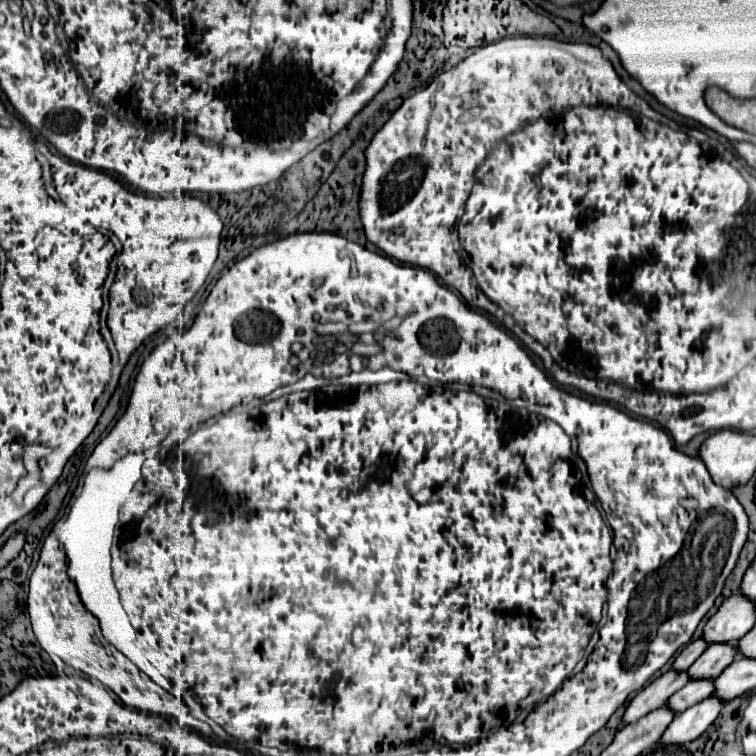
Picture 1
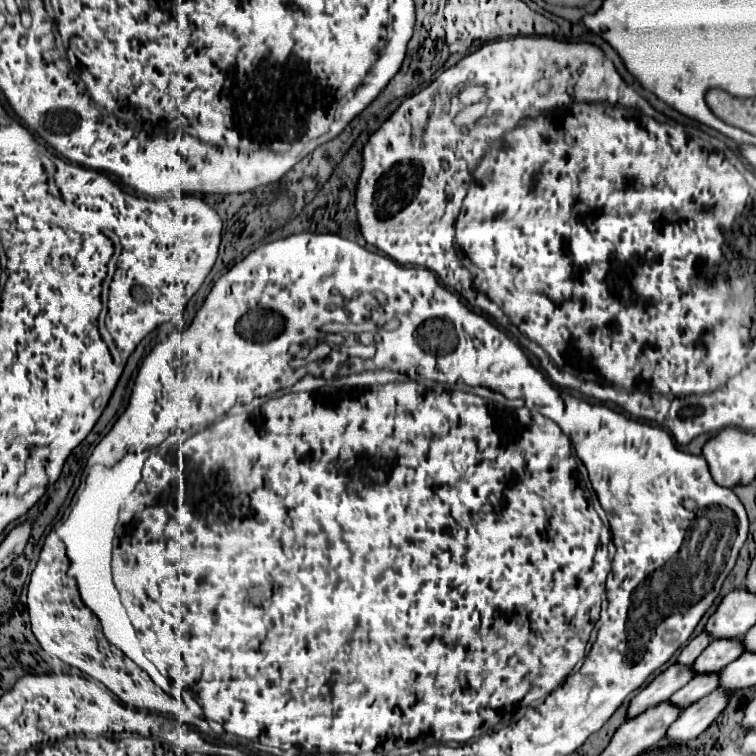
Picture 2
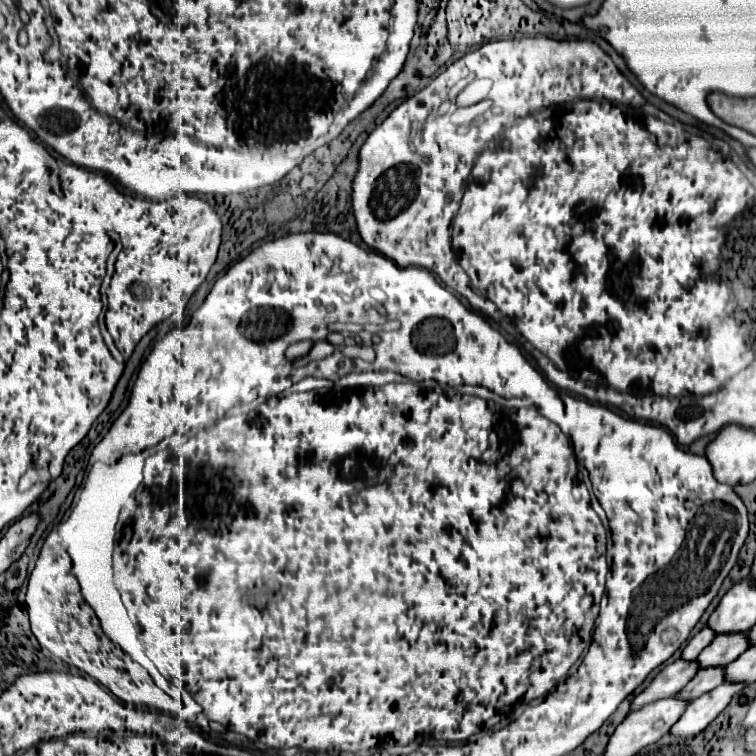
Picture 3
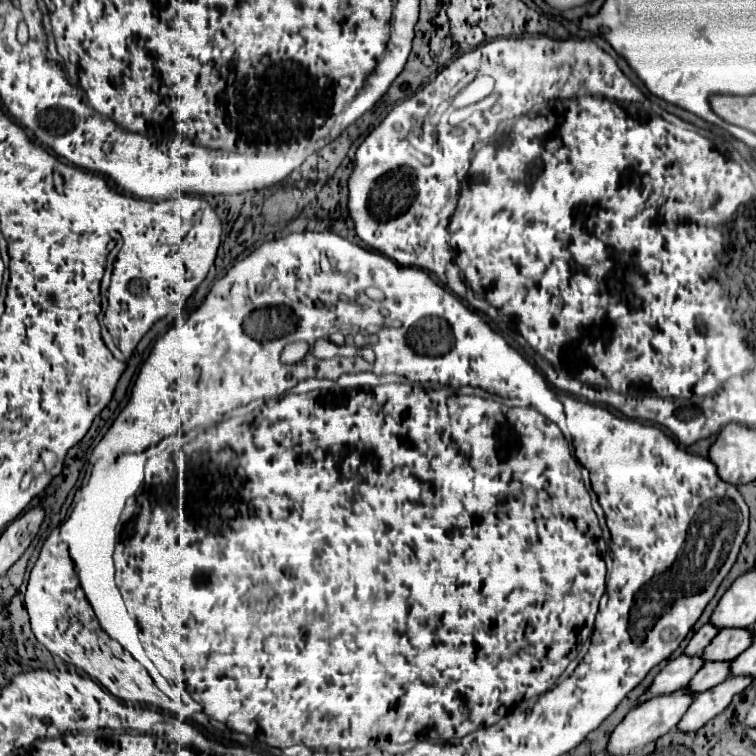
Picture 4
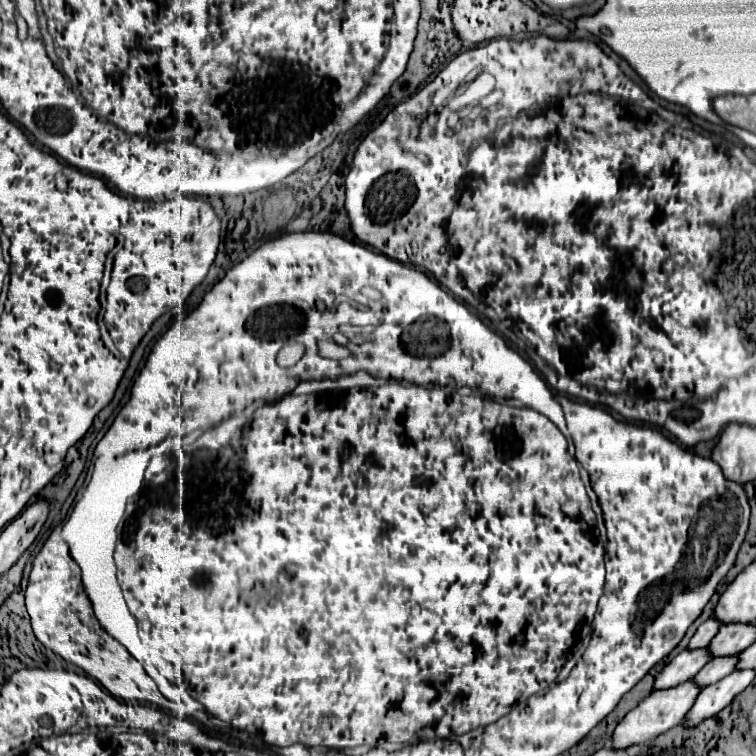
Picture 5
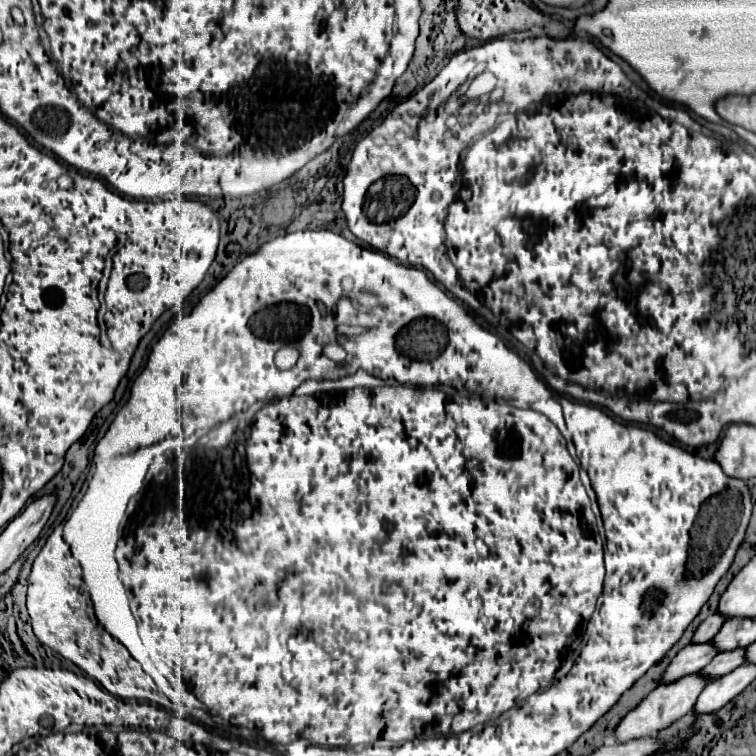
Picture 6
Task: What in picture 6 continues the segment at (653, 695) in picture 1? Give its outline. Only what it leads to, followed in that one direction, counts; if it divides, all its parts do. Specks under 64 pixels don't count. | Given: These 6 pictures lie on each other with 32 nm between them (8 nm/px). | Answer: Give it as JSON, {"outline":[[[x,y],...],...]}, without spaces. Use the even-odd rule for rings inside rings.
{"outline":[[[712,642],[690,644],[686,648],[682,648],[674,656],[674,660],[668,664],[668,668],[664,670],[658,684],[672,684],[688,674],[700,672],[700,668],[704,668],[704,664],[708,664],[708,660],[712,660],[712,656],[716,656],[716,648],[712,648]]]}

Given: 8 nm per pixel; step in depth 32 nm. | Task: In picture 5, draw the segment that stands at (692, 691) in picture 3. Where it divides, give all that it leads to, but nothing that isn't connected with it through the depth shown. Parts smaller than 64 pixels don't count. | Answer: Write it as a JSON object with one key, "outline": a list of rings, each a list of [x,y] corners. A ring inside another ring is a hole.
{"outline":[[[724,656],[724,660],[710,660],[696,676],[694,676],[694,684],[698,688],[706,688],[710,684],[720,682],[724,676],[728,676],[730,672],[734,672],[738,656]]]}

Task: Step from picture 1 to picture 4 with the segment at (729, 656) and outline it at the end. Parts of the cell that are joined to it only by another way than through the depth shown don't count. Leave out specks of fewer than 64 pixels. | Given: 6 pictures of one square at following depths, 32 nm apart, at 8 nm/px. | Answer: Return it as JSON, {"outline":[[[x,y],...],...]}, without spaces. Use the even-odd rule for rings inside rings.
{"outline":[[[732,628],[718,632],[714,640],[702,650],[700,658],[704,662],[730,662],[736,660],[752,644],[752,634],[742,628]]]}

